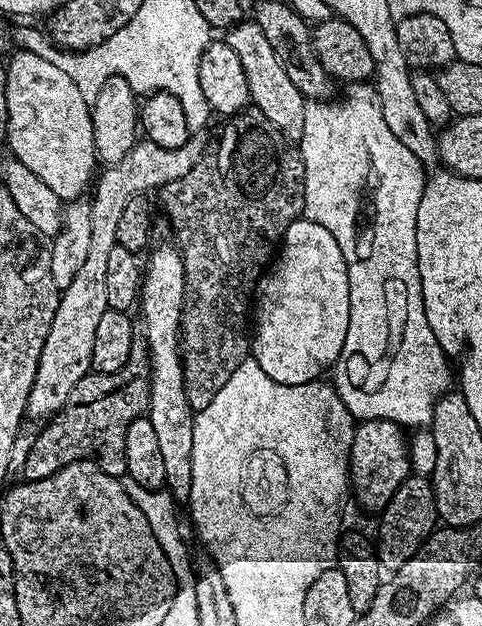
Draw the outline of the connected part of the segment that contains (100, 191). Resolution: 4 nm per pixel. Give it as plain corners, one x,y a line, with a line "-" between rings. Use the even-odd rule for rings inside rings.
138,140
132,148
132,152
128,152
128,156
124,156
124,160
106,166
103,169
103,174
101,171
97,175
96,185
92,190
94,198
89,199
90,211
92,212
92,244
88,248
88,260
84,260
80,272
76,272
76,280
72,280
72,284
68,284
68,288
61,291
56,316
48,328
46,343
40,352
40,360
36,368
36,380
32,384
32,392
28,396
27,419
49,420
53,418
66,405
72,388
76,388
76,384
80,384
80,380
85,374
91,373
90,361
92,360
92,344
96,341
96,327
100,324
100,316
104,316
104,312
108,309
108,256
112,253
112,248
118,245
116,228
120,224
120,215
124,213
124,204
128,204
128,200
133,198
149,195
151,193
149,190
155,189
154,191
157,191
159,188
167,186
172,180
180,180
184,176
188,176
188,172
192,172
192,168
196,168
196,164
201,160
203,153
204,147
197,140
188,141
175,150
160,148
155,142

